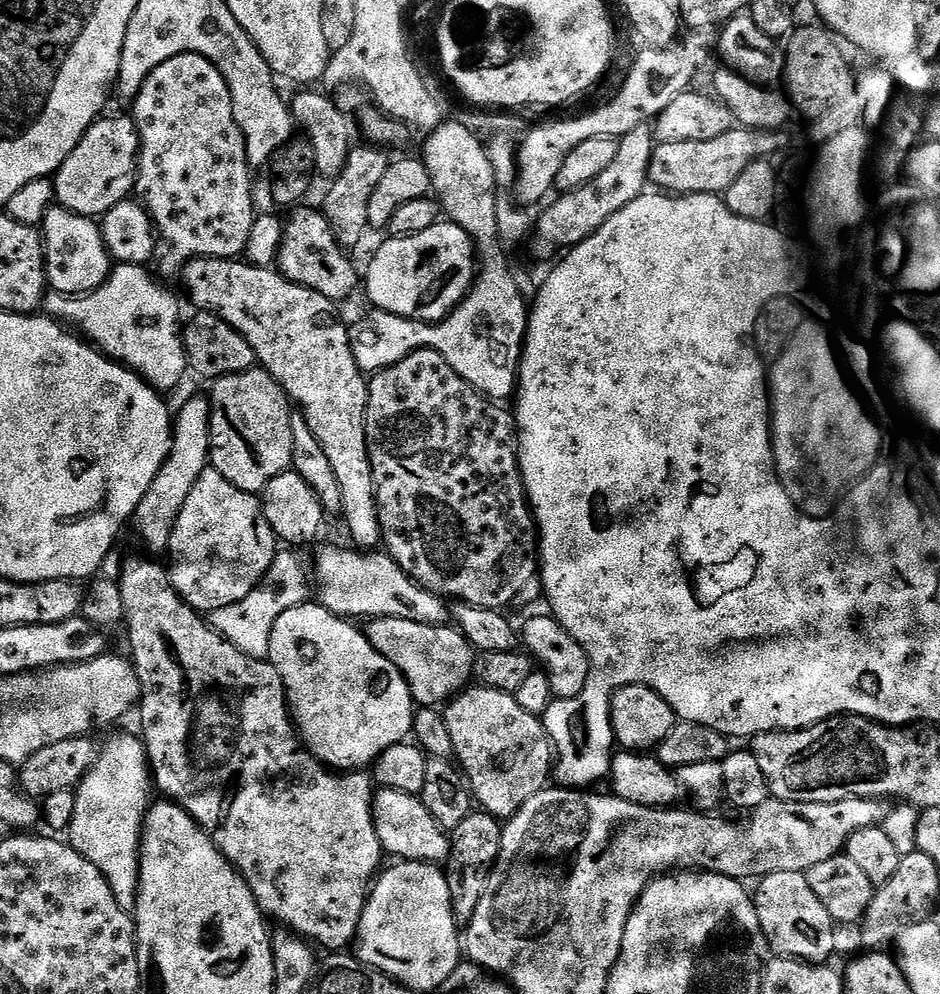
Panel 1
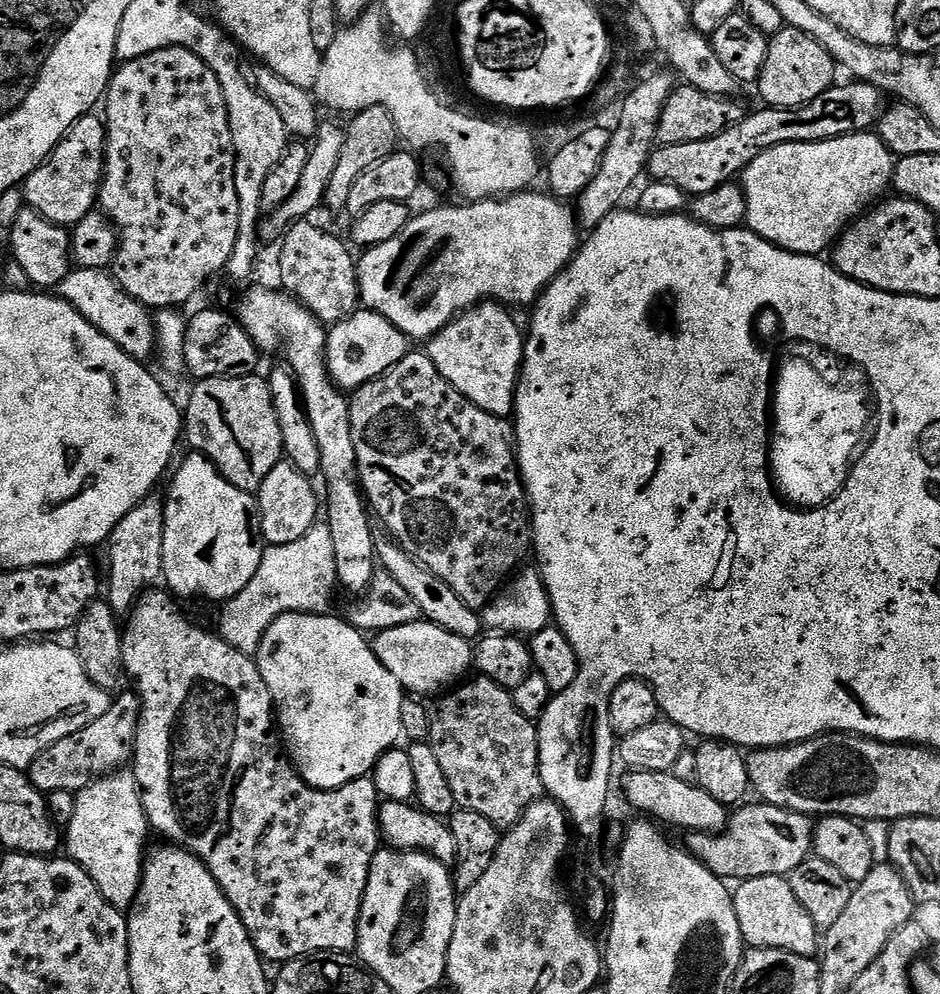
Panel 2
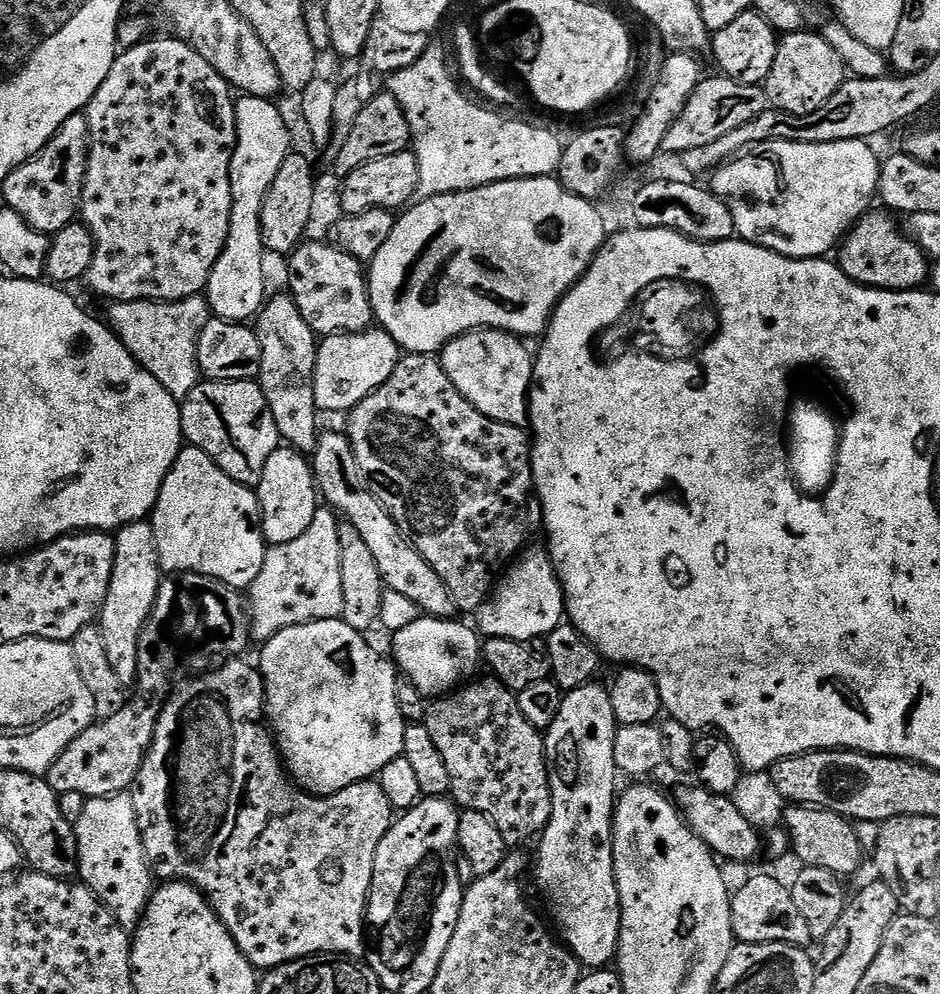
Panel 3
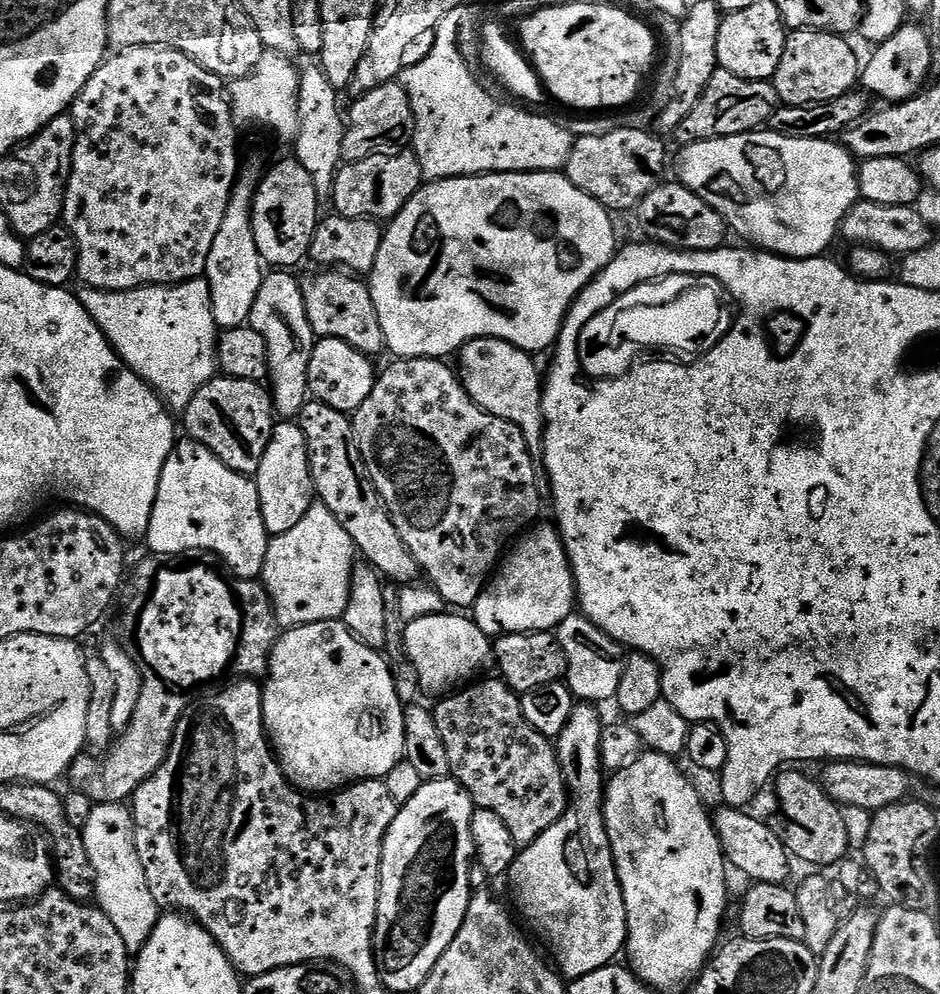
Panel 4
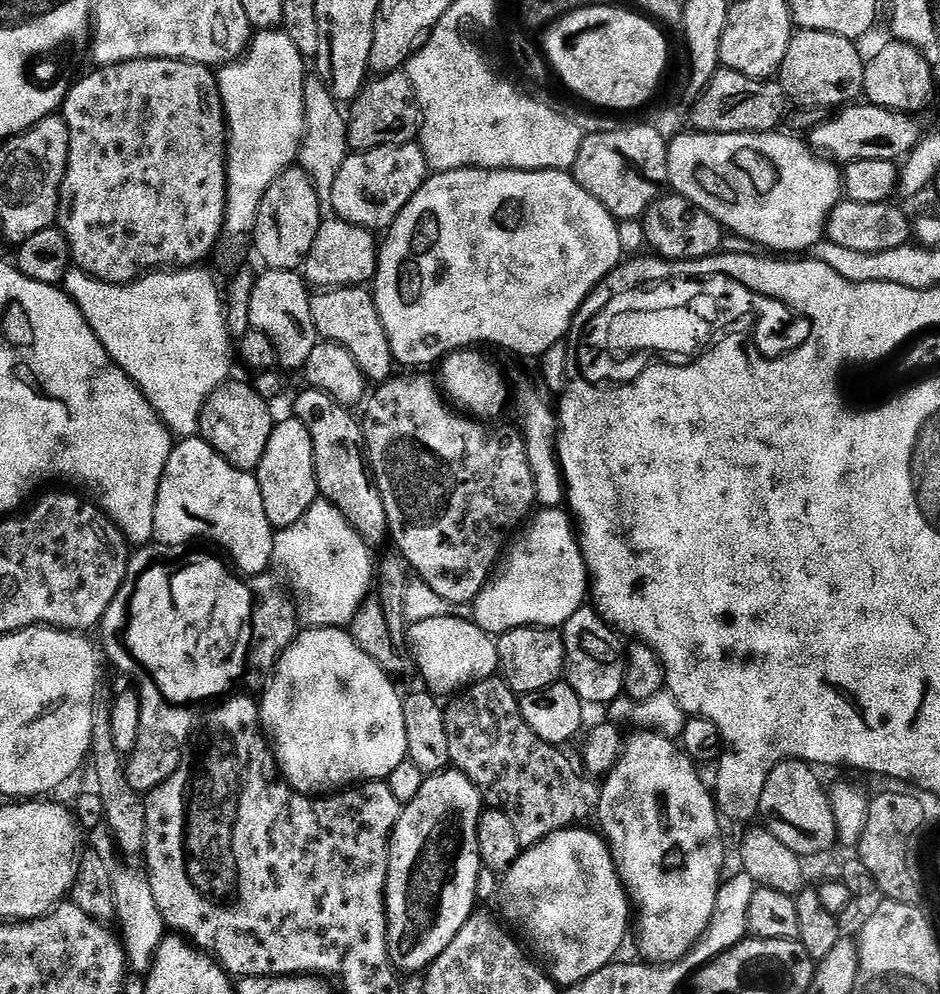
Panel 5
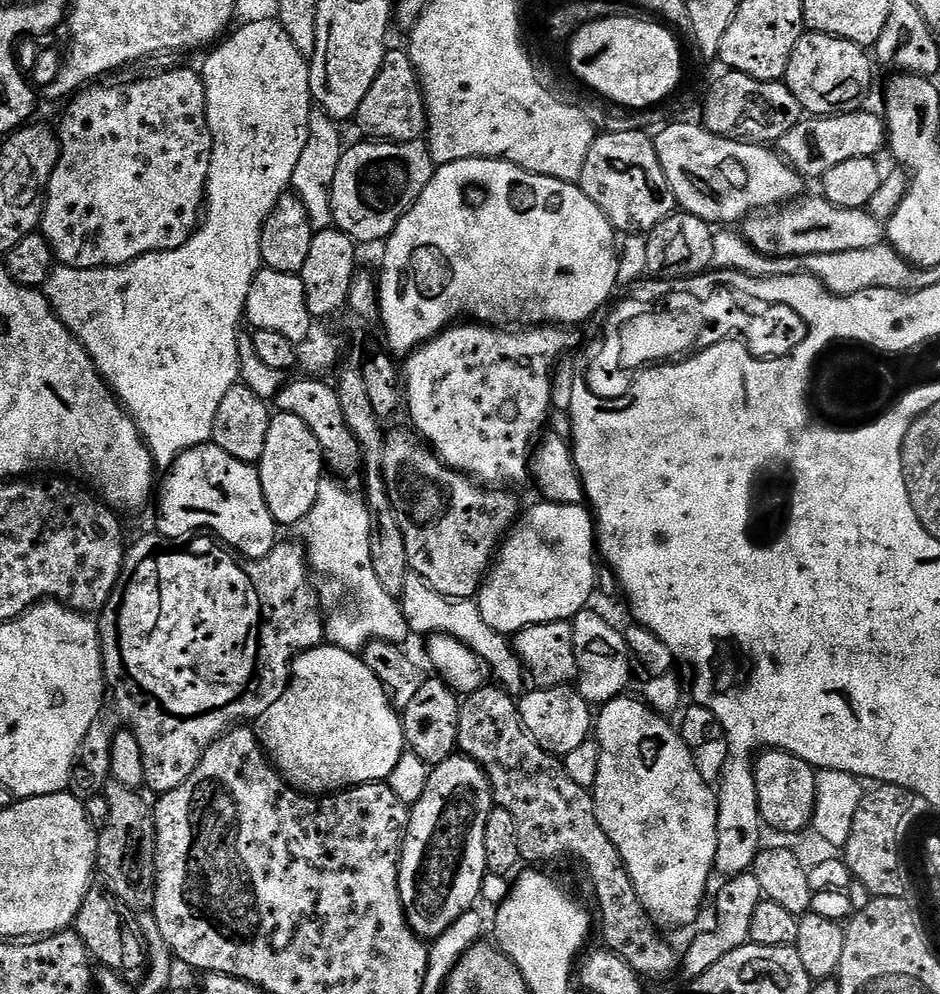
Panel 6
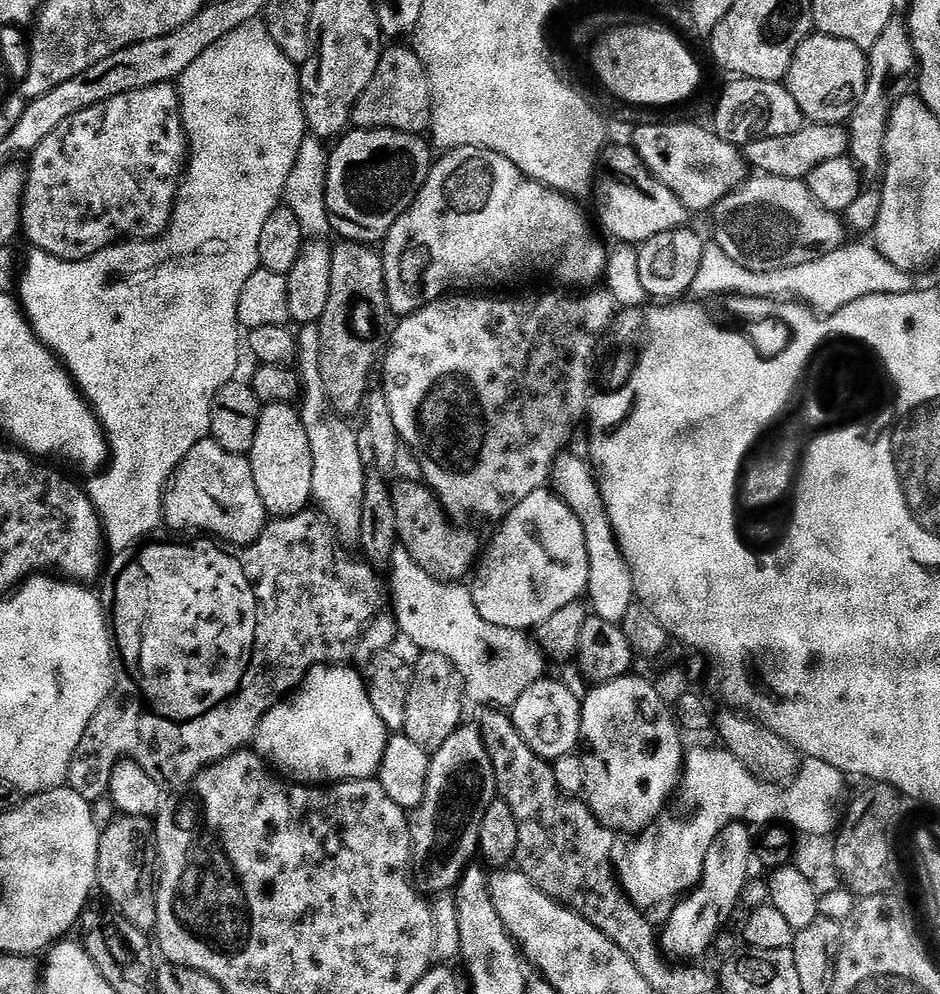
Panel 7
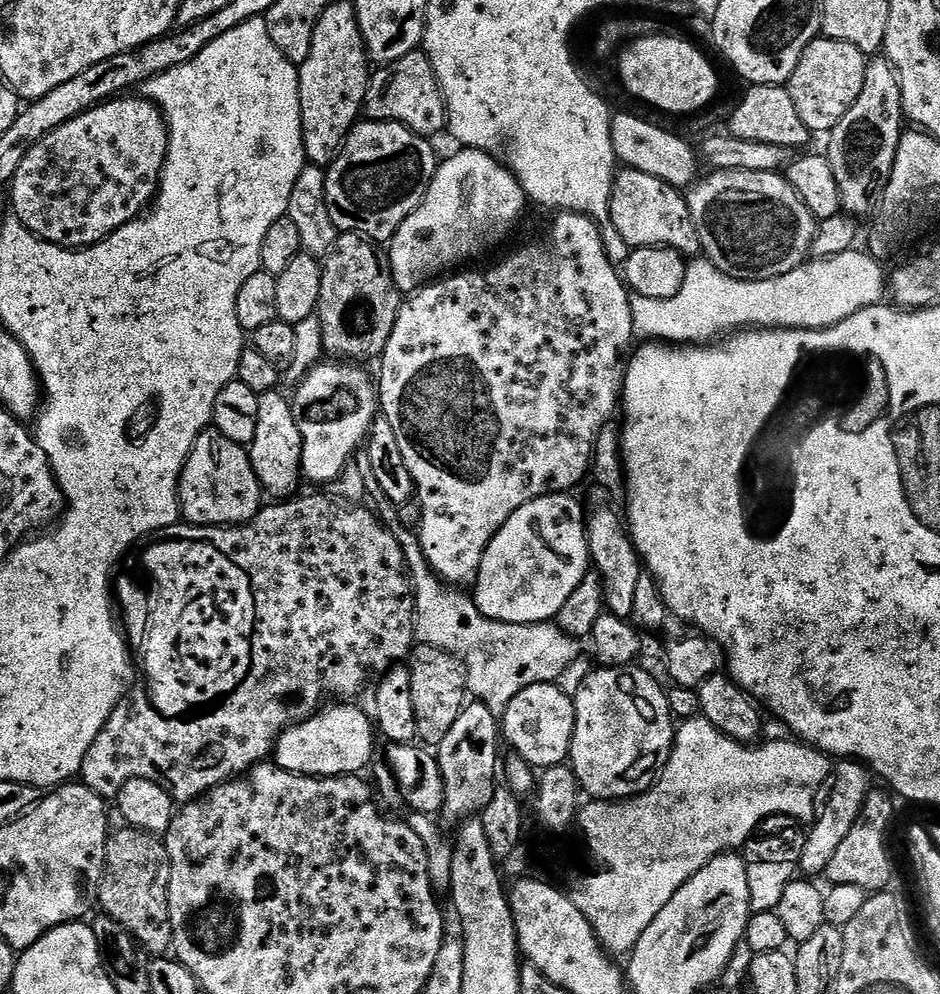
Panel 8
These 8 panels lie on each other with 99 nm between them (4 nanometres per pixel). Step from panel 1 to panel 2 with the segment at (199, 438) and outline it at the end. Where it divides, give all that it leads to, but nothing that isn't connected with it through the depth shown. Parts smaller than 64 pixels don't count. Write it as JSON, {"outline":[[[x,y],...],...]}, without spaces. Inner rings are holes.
{"outline":[[[153,494],[109,534],[106,541],[108,548],[108,572],[106,568],[106,599],[108,605],[117,614],[131,613],[136,607],[137,600],[143,592],[153,587],[155,580],[159,581],[164,574],[164,500],[159,495]]]}

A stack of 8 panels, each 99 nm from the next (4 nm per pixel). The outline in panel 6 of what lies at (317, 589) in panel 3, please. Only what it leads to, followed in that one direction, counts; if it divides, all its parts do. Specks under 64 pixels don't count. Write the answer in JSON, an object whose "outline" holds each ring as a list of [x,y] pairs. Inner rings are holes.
{"outline":[[[302,518],[298,531],[298,540],[304,549],[306,563],[318,577],[319,591],[326,597],[326,604],[330,609],[324,622],[327,643],[355,653],[359,653],[371,640],[385,640],[391,644],[403,645],[404,639],[409,639],[410,636],[404,611],[400,608],[397,597],[382,590],[378,574],[374,574],[374,562],[370,562],[370,518]]]}

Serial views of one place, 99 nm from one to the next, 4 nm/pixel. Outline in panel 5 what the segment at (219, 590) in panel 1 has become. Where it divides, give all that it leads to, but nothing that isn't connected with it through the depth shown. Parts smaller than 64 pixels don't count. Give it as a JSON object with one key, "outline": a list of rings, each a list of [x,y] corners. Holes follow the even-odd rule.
{"outline":[[[184,438],[173,447],[162,474],[162,482],[158,486],[154,530],[155,539],[161,544],[187,544],[195,541],[195,536],[206,536],[214,543],[221,544],[231,563],[246,576],[262,574],[274,564],[272,555],[276,532],[266,518],[266,506],[262,506],[262,490],[255,475],[238,470],[230,462],[226,462],[226,458],[218,455],[203,438]]]}

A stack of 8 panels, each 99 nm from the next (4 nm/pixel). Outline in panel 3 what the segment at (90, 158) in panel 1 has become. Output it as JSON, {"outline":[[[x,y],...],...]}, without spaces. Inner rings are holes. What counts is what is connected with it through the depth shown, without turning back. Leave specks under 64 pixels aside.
{"outline":[[[71,116],[33,160],[28,160],[12,172],[10,178],[6,178],[2,185],[3,203],[22,214],[22,218],[26,218],[26,222],[34,226],[34,230],[45,234],[61,232],[67,224],[77,219],[80,210],[89,147],[85,117]]]}

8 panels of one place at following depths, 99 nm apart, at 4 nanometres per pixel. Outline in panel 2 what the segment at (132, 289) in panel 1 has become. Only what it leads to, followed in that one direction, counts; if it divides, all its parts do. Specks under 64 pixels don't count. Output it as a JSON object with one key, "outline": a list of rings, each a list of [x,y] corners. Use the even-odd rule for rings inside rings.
{"outline":[[[73,267],[68,277],[58,285],[58,295],[74,310],[81,312],[98,331],[106,334],[110,342],[114,342],[126,354],[130,354],[134,359],[141,362],[147,361],[147,356],[157,351],[158,341],[156,339],[156,321],[153,313],[144,304],[139,304],[137,300],[128,292],[120,287],[119,280],[112,275],[111,271],[99,268]]]}

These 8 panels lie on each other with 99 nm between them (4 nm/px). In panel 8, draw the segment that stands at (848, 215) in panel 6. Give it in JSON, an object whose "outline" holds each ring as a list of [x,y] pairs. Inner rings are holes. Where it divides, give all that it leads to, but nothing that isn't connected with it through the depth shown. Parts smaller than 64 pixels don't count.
{"outline":[[[730,170],[713,171],[702,180],[687,189],[686,199],[694,218],[694,226],[698,230],[703,255],[718,270],[739,280],[765,280],[790,274],[790,270],[802,266],[812,256],[812,243],[818,221],[806,202],[802,202],[798,190],[790,186],[787,175],[780,172]]]}

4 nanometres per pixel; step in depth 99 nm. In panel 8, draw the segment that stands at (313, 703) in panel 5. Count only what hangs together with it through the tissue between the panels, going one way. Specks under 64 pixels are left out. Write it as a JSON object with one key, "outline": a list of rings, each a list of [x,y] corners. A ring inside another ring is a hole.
{"outline":[[[332,702],[321,707],[316,715],[285,728],[276,739],[274,763],[276,767],[299,776],[354,776],[373,763],[377,733],[374,720],[352,702]]]}

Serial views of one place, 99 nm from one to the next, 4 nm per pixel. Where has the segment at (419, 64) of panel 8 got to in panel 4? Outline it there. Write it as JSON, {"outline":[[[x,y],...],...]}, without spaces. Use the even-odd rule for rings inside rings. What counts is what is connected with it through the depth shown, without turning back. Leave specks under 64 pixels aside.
{"outline":[[[398,82],[380,84],[362,97],[353,99],[350,105],[352,109],[346,112],[345,138],[342,140],[341,158],[344,164],[353,164],[380,152],[404,150],[415,141],[414,110],[406,90]]]}

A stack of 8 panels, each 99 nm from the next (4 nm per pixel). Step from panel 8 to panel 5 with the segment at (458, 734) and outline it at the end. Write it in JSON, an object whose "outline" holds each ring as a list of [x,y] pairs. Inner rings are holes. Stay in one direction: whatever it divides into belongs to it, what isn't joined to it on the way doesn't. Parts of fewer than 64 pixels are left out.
{"outline":[[[453,768],[425,777],[422,790],[418,790],[418,794],[411,802],[403,805],[396,828],[392,832],[392,841],[388,844],[388,885],[384,891],[384,901],[388,907],[388,957],[401,973],[423,973],[428,965],[434,963],[442,954],[442,950],[446,950],[446,946],[450,946],[450,942],[454,942],[458,930],[462,930],[462,926],[466,926],[468,919],[477,911],[478,901],[475,886],[478,884],[482,867],[478,854],[478,818],[485,807],[484,801],[480,798],[480,792],[470,782],[468,776]]]}

